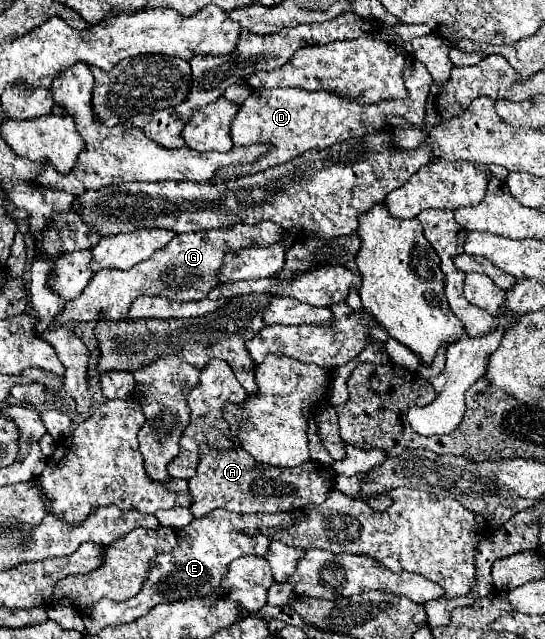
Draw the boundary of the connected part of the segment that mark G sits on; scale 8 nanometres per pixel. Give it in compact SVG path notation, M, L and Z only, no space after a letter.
M260 222L260 224L234 224L230 228L218 228L218 230L206 230L206 232L190 232L190 234L176 234L172 238L172 242L168 242L168 246L156 250L156 254L152 254L152 258L136 264L130 270L100 270L94 274L92 282L88 284L88 288L80 294L80 298L74 298L70 302L66 302L64 312L60 316L56 316L56 326L64 326L64 324L76 324L76 322L98 322L98 320L122 320L128 314L130 304L134 302L134 298L138 296L166 296L172 300L180 300L180 302L190 302L190 300L202 300L208 296L208 292L212 288L216 288L220 284L218 278L218 270L222 266L224 254L238 250L238 248L256 248L256 246L272 246L276 242L284 242L284 238L288 238L288 232L282 226L276 226L272 222Z

